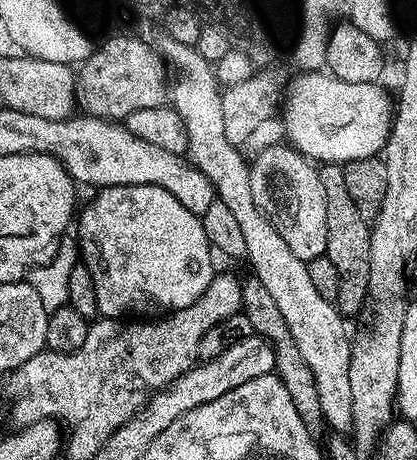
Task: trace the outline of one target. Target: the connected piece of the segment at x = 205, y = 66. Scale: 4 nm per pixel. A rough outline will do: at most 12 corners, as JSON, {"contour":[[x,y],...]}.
{"contour":[[177,40],[169,88],[189,159],[237,218],[246,263],[350,433],[348,321],[253,202],[213,64]]}

